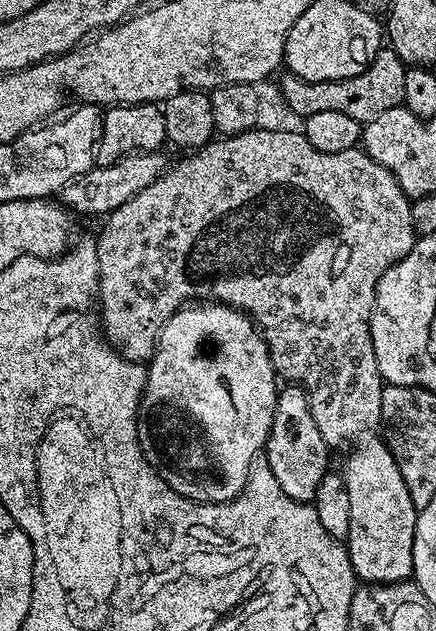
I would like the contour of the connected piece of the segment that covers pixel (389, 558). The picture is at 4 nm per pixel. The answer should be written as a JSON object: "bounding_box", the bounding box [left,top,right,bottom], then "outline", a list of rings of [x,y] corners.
{"bounding_box":[343,435,418,585],"outline":[[[369,435],[364,438],[365,443],[361,444],[355,452],[345,461],[345,469],[343,468],[343,476],[347,483],[347,500],[351,502],[351,527],[347,538],[347,548],[349,550],[349,558],[351,559],[351,567],[353,574],[362,582],[372,583],[374,585],[390,585],[396,581],[407,581],[413,575],[413,548],[415,547],[415,523],[417,522],[418,510],[415,503],[411,503],[411,495],[407,495],[407,483],[403,483],[403,475],[399,475],[399,467],[395,467],[395,459],[391,455],[391,451],[386,447],[384,440],[380,436]]]}

